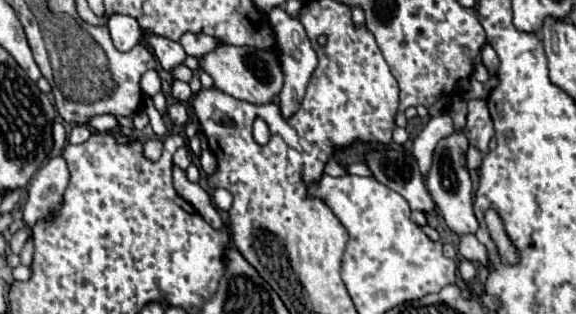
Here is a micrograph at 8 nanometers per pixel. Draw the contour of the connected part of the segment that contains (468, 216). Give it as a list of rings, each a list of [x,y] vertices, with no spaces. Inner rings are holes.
[[[454,133],[454,135],[442,139],[436,147],[430,175],[426,177],[426,185],[428,185],[428,191],[434,199],[434,203],[440,207],[440,211],[446,219],[446,225],[456,235],[476,233],[476,229],[478,229],[478,221],[472,211],[472,181],[470,181],[470,173],[466,167],[466,149],[468,149],[468,139],[464,133]]]

